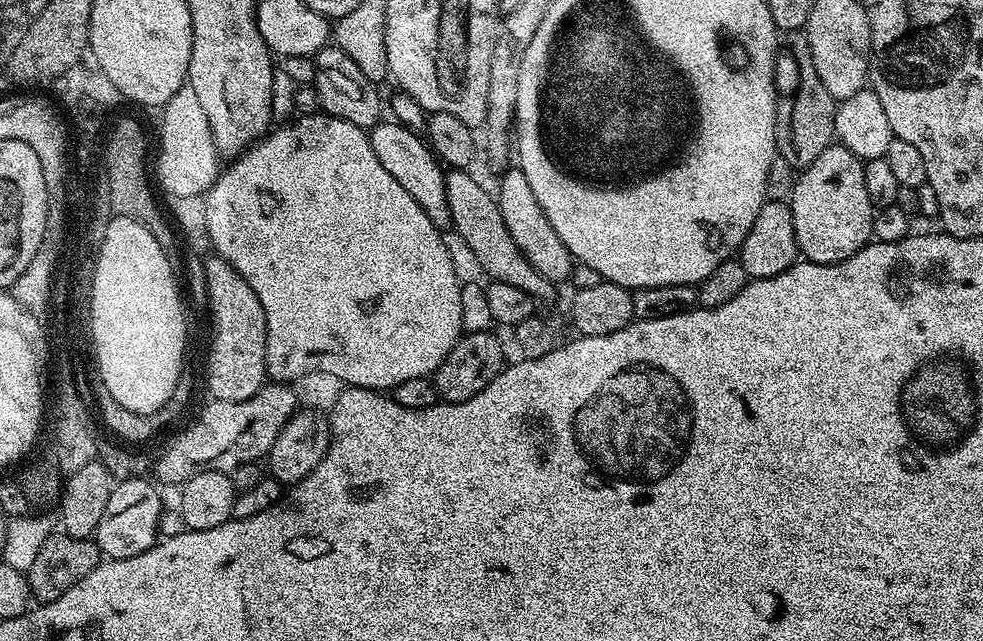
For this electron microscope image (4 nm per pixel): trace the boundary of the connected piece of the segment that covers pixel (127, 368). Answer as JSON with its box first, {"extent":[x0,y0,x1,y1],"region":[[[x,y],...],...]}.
{"extent":[92,218,190,414],"region":[[[127,218],[113,220],[110,222],[110,226],[106,228],[108,229],[108,241],[106,241],[106,246],[102,248],[100,277],[98,283],[94,285],[94,332],[92,333],[92,342],[95,348],[95,364],[100,370],[102,382],[106,384],[106,390],[123,408],[134,410],[138,414],[150,414],[151,412],[157,412],[174,394],[175,384],[179,380],[181,369],[186,364],[184,362],[184,339],[189,339],[190,336],[189,321],[186,319],[186,304],[184,300],[180,301],[180,288],[176,285],[175,274],[172,273],[173,261],[168,259],[168,256],[162,250],[162,246],[158,246],[158,238],[154,238],[154,234],[150,234],[150,230],[145,224],[134,218]]]}

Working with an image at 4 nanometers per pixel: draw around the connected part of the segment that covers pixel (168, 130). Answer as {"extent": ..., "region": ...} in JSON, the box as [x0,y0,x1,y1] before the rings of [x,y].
{"extent":[156,84,220,196],"region":[[[185,84],[163,105],[159,126],[164,132],[162,166],[156,169],[157,185],[169,196],[204,196],[212,188],[220,173],[218,153],[209,130],[209,119],[203,113],[198,96]]]}

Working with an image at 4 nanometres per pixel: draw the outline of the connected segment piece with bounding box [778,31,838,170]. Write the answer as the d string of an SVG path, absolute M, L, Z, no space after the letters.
M803 31L786 32L782 36L782 44L792 51L792 64L796 67L796 97L792 100L792 113L788 116L788 125L778 132L778 152L795 170L803 170L833 143L836 127L837 100L822 86L822 78L818 78L818 70L814 70L814 58L808 49L808 38Z

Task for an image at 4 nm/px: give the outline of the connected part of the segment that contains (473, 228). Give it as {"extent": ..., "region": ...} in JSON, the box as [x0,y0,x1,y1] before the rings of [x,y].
{"extent":[445,170,553,302],"region":[[[452,170],[445,175],[446,202],[450,206],[451,227],[456,228],[460,240],[472,251],[476,264],[489,277],[489,281],[518,286],[527,296],[537,302],[548,300],[552,296],[553,281],[542,278],[530,262],[518,250],[514,238],[510,238],[510,230],[506,230],[506,222],[502,222],[502,210],[498,210],[496,197],[491,191],[487,192],[468,170]]]}

